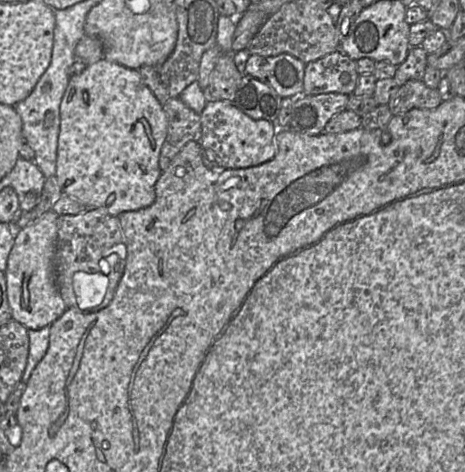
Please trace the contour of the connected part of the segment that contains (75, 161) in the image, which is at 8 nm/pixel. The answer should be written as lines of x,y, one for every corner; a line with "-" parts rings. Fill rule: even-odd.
105,59
88,66
81,73
72,75
60,103
60,131
58,135
56,173
55,176
61,191
67,196
77,200
86,209
105,210
112,216
127,211
135,211
150,206
156,198
155,185
162,171
159,166
161,148
167,136
167,116
162,104
152,91
142,82
137,69
128,68

